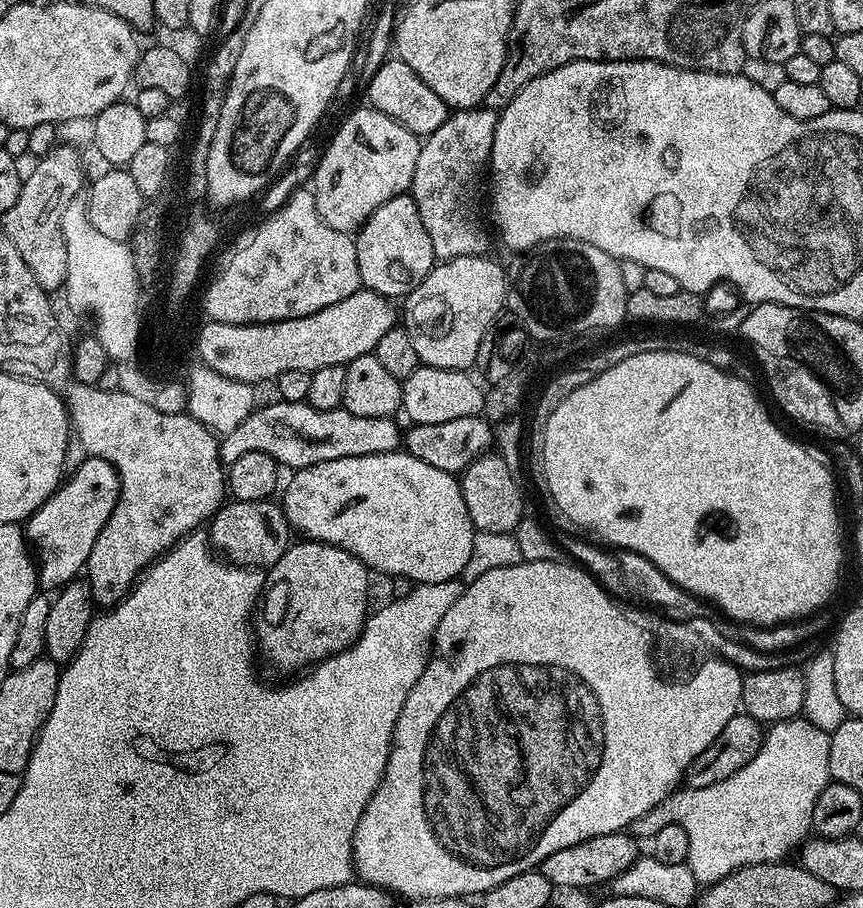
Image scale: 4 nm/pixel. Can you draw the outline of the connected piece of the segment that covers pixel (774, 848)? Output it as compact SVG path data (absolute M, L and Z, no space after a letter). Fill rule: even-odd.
M803 718L773 724L765 731L758 754L754 754L754 758L750 758L750 762L742 766L738 774L730 774L730 778L722 778L722 782L714 782L714 786L681 787L635 820L630 826L631 835L650 838L662 830L662 826L682 826L682 830L686 830L686 835L690 837L690 854L686 863L700 886L718 882L742 866L783 861L787 857L784 855L791 848L792 851L799 849L812 832L814 802L818 802L818 794L822 794L822 790L830 783L831 741L829 733Z

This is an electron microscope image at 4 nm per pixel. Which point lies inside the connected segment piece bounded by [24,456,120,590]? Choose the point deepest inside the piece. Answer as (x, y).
(62, 532)

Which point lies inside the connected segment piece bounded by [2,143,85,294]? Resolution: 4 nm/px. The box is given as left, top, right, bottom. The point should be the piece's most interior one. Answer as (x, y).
(34, 223)

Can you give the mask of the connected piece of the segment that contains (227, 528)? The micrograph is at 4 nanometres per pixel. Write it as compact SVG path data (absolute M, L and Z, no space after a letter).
M275 499L225 503L210 521L210 543L223 559L242 568L267 570L282 558L290 543L290 525L283 507Z

